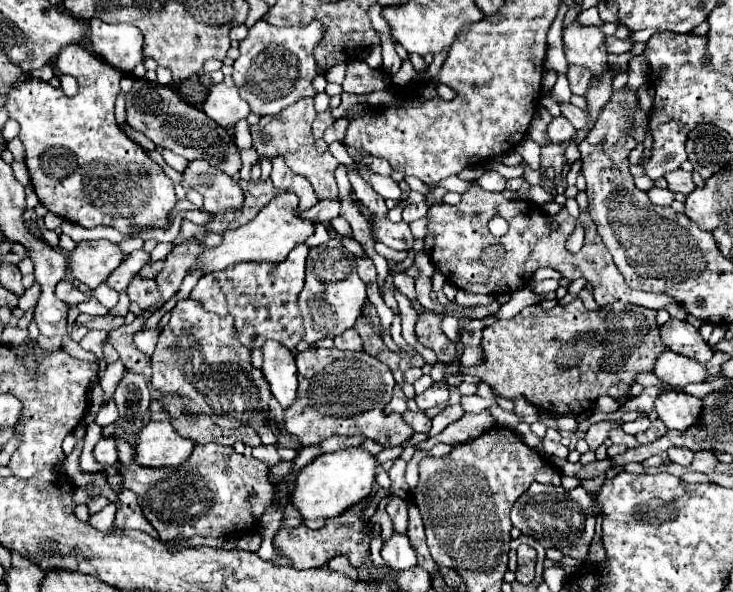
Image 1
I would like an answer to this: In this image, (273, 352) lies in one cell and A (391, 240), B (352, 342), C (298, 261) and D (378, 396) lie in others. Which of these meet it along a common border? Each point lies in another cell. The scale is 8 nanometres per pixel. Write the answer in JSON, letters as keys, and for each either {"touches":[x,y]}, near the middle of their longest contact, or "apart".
{"A":"apart","B":"apart","C":{"touches":[278,343]},"D":{"touches":[297,382]}}

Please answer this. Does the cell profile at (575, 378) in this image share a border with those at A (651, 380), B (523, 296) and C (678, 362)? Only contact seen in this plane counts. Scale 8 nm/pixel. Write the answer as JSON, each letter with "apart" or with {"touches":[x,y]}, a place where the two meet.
{"A":{"touches":[642,372]},"B":{"touches":[518,312]},"C":{"touches":[658,357]}}

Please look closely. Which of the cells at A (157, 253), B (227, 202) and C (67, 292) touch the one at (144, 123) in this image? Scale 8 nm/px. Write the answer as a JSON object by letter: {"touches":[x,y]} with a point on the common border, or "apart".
{"A":"apart","B":{"touches":[212,165]},"C":"apart"}

